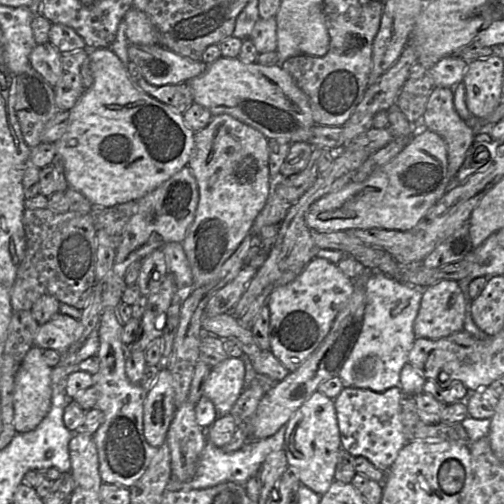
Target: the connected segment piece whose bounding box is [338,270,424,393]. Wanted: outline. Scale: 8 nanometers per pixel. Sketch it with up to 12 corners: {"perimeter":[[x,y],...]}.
{"perimeter":[[366,270],[344,388],[399,387],[424,288]]}

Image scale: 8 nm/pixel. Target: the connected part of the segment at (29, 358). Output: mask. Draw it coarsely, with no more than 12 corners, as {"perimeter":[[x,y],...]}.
{"perimeter":[[43,350],[26,353],[14,381],[14,427],[34,430],[49,412]]}

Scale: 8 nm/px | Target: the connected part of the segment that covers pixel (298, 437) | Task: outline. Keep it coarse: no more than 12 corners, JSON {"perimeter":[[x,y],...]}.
{"perimeter":[[316,391],[286,426],[301,485],[324,495],[342,447],[334,400]]}

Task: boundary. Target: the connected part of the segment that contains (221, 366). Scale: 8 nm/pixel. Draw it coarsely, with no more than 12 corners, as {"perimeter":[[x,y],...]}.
{"perimeter":[[229,357],[211,367],[204,393],[228,415],[244,389],[245,365]]}

